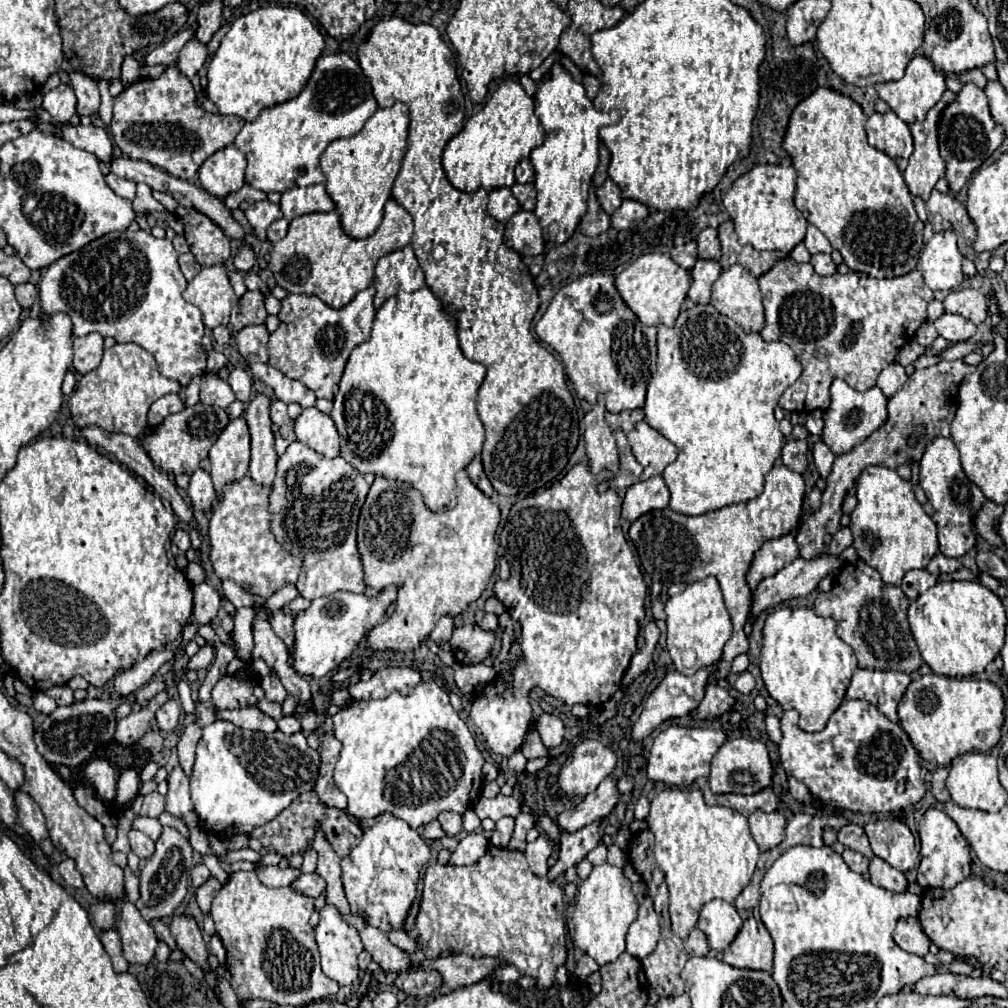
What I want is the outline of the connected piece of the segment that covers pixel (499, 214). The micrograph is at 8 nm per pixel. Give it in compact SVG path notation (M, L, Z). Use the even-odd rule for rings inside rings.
M494 188L488 196L488 214L500 222L508 222L520 210L518 200L512 196L510 188Z

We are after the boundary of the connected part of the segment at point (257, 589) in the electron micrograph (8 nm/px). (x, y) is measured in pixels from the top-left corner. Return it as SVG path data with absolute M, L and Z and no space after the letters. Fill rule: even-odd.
M244 476L240 480L234 480L222 488L218 494L216 510L212 512L208 520L208 536L210 536L210 562L214 566L214 572L220 580L232 580L250 594L270 598L274 592L278 592L286 584L296 584L296 576L300 576L300 560L292 556L290 552L284 552L280 544L276 544L276 538L272 536L270 524L268 524L268 496L272 492L272 486L264 488L264 484L256 484L252 476Z

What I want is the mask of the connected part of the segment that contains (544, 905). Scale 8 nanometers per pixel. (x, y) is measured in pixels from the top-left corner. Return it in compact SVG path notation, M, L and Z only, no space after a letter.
M490 848L476 864L472 866L454 866L454 864L440 864L440 862L434 862L426 868L426 874L424 874L424 888L422 888L422 902L420 902L420 910L418 910L418 916L416 916L416 922L414 922L414 928L410 932L410 938L418 942L418 950L416 952L410 952L412 956L412 962L414 966L420 966L424 960L434 960L434 958L442 958L442 952L446 950L452 950L454 954L468 954L472 958L484 958L484 956L494 956L498 958L502 954L502 958L508 962L508 964L514 964L522 974L526 976L534 976L538 982L536 986L538 988L550 988L554 984L554 974L556 974L556 968L562 966L566 962L566 922L564 922L564 890L562 886L556 882L556 880L548 880L548 878L540 878L536 876L530 868L528 868L528 862L526 862L526 856L518 850L508 850L508 848Z

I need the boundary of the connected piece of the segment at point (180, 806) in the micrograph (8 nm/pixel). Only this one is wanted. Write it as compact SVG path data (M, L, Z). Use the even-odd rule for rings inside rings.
M176 766L168 776L168 794L166 794L164 810L168 814L172 814L174 818L180 818L188 826L198 826L198 816L196 816L196 812L192 808L192 800L190 800L188 778L180 766Z

